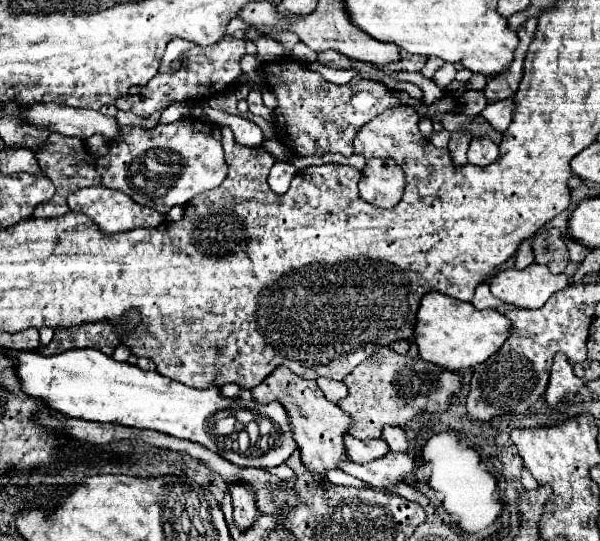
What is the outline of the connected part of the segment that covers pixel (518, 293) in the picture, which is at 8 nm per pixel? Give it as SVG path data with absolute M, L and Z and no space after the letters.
M541 264L525 270L503 270L491 278L491 294L517 308L541 308L555 292L569 286L567 274L551 274Z

